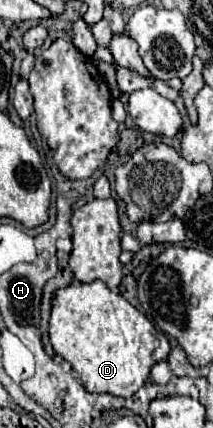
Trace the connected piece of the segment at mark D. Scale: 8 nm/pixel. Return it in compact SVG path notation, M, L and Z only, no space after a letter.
M103 281L93 283L71 283L57 289L51 299L51 319L49 319L49 339L57 355L71 363L79 377L79 383L89 393L111 393L117 397L131 397L149 379L149 371L157 361L165 361L169 355L167 337L157 331L145 315L141 315L121 293L111 291Z

